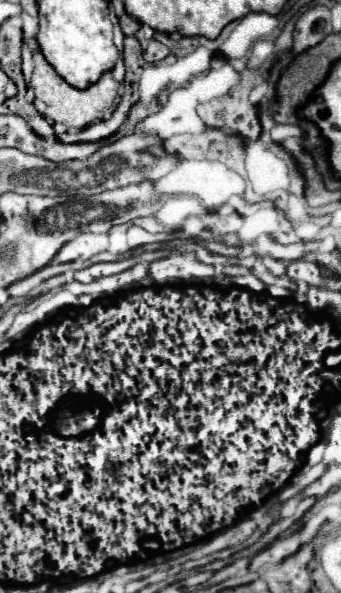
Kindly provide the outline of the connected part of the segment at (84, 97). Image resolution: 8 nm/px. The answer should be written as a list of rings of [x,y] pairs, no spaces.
[[[33,32],[25,34],[25,38],[27,38],[29,48],[33,50],[33,62],[35,62],[35,70],[33,70],[33,76],[31,76],[31,88],[35,90],[35,98],[39,98],[39,100],[43,100],[43,102],[47,104],[45,116],[51,118],[53,122],[61,122],[61,124],[65,124],[67,128],[77,128],[77,130],[87,128],[87,126],[91,126],[93,122],[103,120],[105,110],[115,102],[115,98],[117,98],[117,94],[119,94],[119,86],[121,86],[121,84],[111,76],[111,72],[105,72],[105,74],[99,78],[99,82],[91,84],[89,88],[77,90],[77,88],[69,86],[69,84],[53,70],[53,66],[43,58],[43,54],[41,54],[37,42],[35,42]]]

